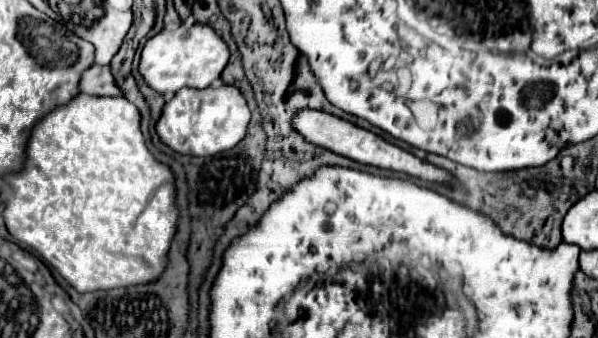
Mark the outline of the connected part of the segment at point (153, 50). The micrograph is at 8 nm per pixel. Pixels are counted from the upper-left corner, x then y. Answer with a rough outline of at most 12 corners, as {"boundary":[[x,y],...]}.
{"boundary":[[211,26],[161,30],[139,72],[159,94],[207,88],[229,62]]}

